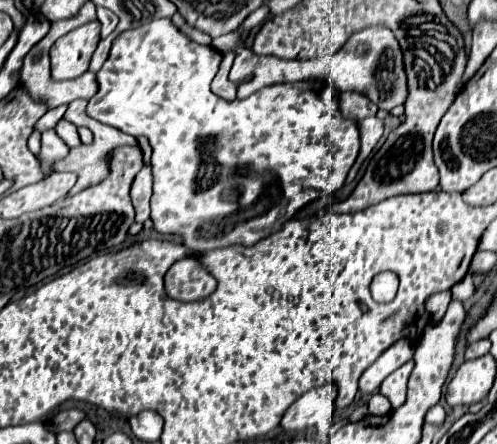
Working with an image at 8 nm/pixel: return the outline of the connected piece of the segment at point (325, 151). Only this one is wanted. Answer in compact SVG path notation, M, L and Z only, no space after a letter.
M153 19L153 21L149 21L149 23L145 23L145 25L141 25L141 27L135 27L135 29L127 29L127 31L123 31L121 35L117 35L115 37L115 41L113 41L113 45L111 45L111 51L109 51L109 57L107 57L107 61L105 61L105 65L101 67L101 71L97 73L97 83L99 83L99 89L97 89L97 93L89 99L89 103L87 103L87 115L89 117L93 117L93 119L97 119L97 121L101 121L101 123L105 123L105 125L111 125L111 127L115 127L115 129L119 129L119 131L123 131L123 133L127 133L127 135L133 135L133 137L147 137L149 139L149 145L153 147L153 157L151 157L151 169L153 169L153 197L151 197L151 219L153 219L153 227L159 231L159 233L175 233L175 235L181 235L183 237L183 245L187 247L187 249L191 249L193 253L207 253L207 251L211 251L211 249L217 249L217 247L229 247L229 245L233 245L233 243L241 243L241 245L253 245L253 243L257 243L257 239L263 239L265 235L271 235L273 231L279 231L281 229L281 223L285 223L285 219L296 218L296 214L301 210L303 205L307 205L309 201L313 201L313 199L317 199L317 197L322 197L324 202L324 209L322 215L325 214L325 207L330 205L333 200L331 196L334 194L343 183L345 183L345 177L347 177L347 173L349 173L349 169L351 169L351 165L353 165L353 161L357 159L357 151L359 151L359 131L357 131L357 123L355 121L351 121L351 119L345 119L343 115L341 115L341 111L339 109L339 91L335 89L335 87L329 83L328 81L323 81L323 79L309 79L295 82L293 79L283 79L285 83L275 83L273 87L265 87L265 89L261 89L261 91L257 91L257 93L253 93L251 97L245 97L245 99L237 99L237 87L236 87L236 98L233 101L223 101L223 99L219 99L219 97L215 97L211 91L209 91L209 85L211 85L211 81L213 81L213 77L217 75L217 71L219 71L219 65L221 65L221 53L219 51L235 51L235 59L239 57L239 51L243 49L245 45L241 45L241 35L239 35L239 31L231 31L231 33L227 33L227 35L221 35L221 37L217 37L217 45L215 45L215 41L211 41L211 47L209 45L197 45L195 41L191 41L189 37L185 37L173 23L171 23L171 19Z

